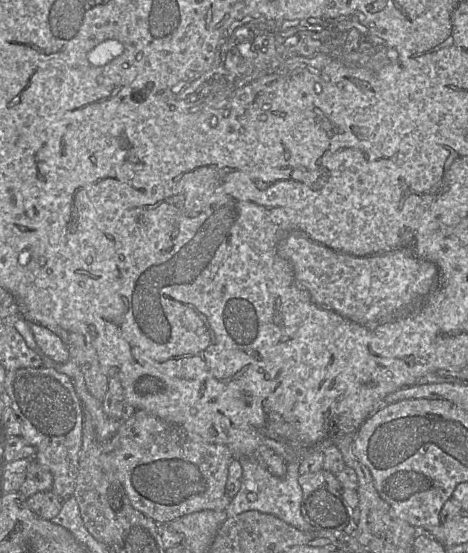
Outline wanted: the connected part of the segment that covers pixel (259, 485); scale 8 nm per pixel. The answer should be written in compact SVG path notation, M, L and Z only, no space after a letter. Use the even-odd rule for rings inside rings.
M254 457L238 458L242 465L243 475L242 483L237 494L231 499L225 509L227 517L233 517L242 512L255 510L261 513L274 515L287 524L305 532L319 531L315 530L308 524L301 514L302 489L298 483L300 458L287 462L286 474L283 477L277 477L271 474L257 459ZM249 492L257 493L256 501L249 501L247 494Z

